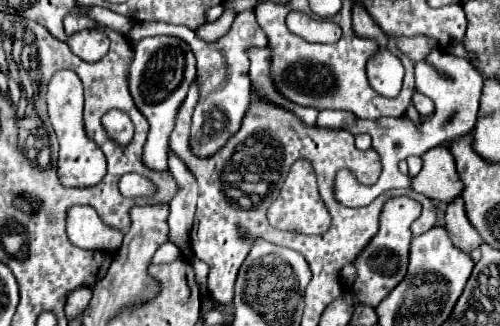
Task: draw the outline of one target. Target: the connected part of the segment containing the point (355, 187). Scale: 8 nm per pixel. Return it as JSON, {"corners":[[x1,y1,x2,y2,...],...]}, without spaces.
{"corners":[[434,49,428,53,426,59,418,61,414,67,415,73,415,89,416,91,432,98,435,104,434,115,426,117,424,121,420,121,418,125,414,125,414,121,410,121,410,117,402,115,402,117,380,117,380,119,358,119,354,113,350,111,332,111,332,109,324,109,318,115,318,125,322,127,330,127,330,129,348,129,352,135,358,133,368,133,372,137,372,147,380,153,382,157,382,172,378,183,366,187,360,185,348,171,340,171,338,179,336,179,336,199,346,205,346,207,362,207,368,205,370,201,374,201,378,195,390,191,390,189,412,189,412,177,402,175,398,171,398,161,410,157,410,155,422,155,426,149,432,149,438,143,444,141,452,141,460,135,466,135,468,131,472,131,474,123,476,123,476,113,478,113,478,101,480,101,480,93,482,93,482,83,484,79,480,79,480,73,470,65,470,61,454,57,450,53,444,53,440,49]]}

